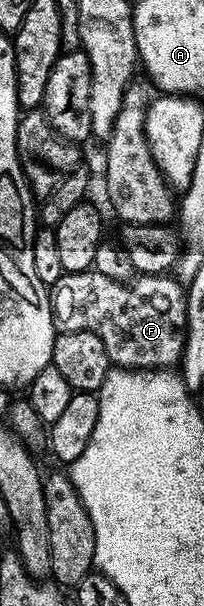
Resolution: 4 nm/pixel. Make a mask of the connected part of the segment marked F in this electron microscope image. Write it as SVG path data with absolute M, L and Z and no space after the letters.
M108 271L66 272L49 288L49 309L53 315L53 326L57 332L91 330L103 338L107 354L119 368L167 368L180 365L185 349L185 327L187 326L186 289L172 275L138 275L128 283L118 280Z

